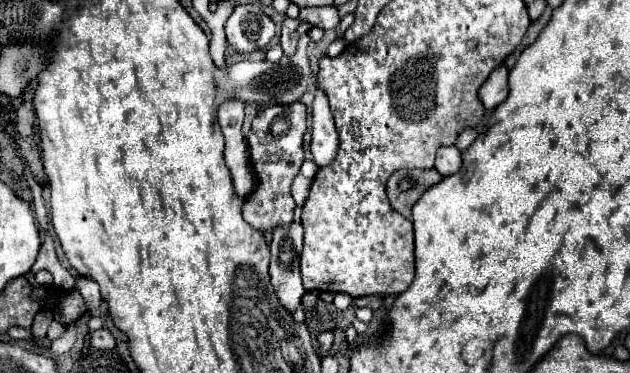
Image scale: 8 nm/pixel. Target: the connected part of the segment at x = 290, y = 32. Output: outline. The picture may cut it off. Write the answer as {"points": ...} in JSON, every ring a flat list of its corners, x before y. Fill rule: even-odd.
{"points":[[289,17,283,19,283,25,281,25,281,43,279,45,283,45,285,55,293,55,295,53,299,39,307,31,309,31,307,23,301,23,301,21,295,21,295,19,289,19]]}

